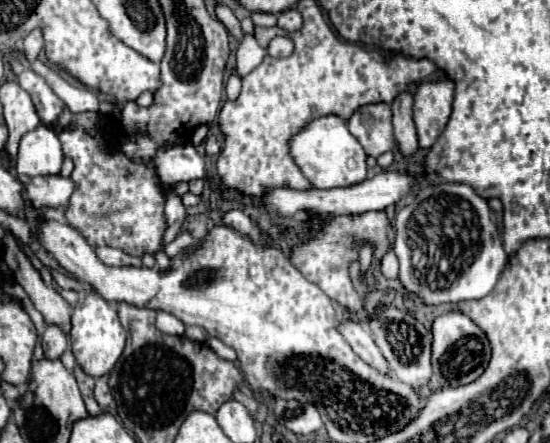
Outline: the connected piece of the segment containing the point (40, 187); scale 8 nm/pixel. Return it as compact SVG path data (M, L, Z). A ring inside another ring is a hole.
M60 175L34 177L26 179L26 183L30 183L30 199L34 199L34 203L46 203L46 207L66 207L76 191L76 183Z

